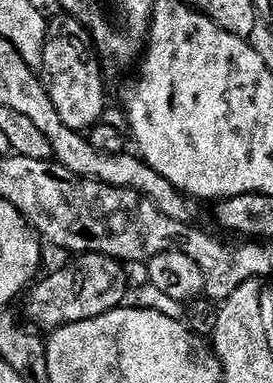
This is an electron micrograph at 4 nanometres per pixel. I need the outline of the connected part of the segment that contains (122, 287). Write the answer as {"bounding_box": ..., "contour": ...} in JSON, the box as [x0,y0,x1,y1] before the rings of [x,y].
{"bounding_box":[23,252,128,334],"contour":[[[85,252],[69,260],[72,261],[68,268],[46,277],[44,281],[41,279],[27,293],[29,296],[24,304],[23,315],[27,323],[41,333],[51,334],[66,324],[98,318],[102,314],[113,312],[127,301],[124,299],[128,296],[128,276],[124,273],[125,265],[121,261],[97,252]]]}

